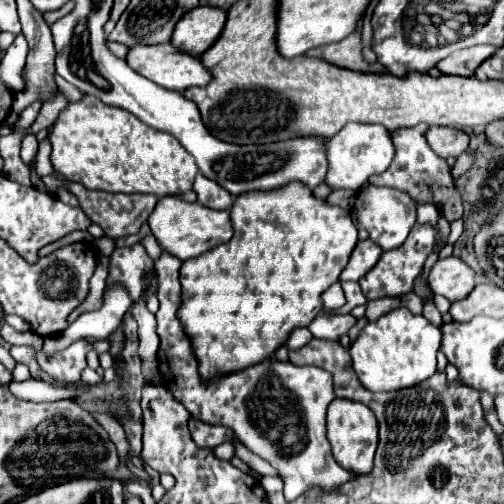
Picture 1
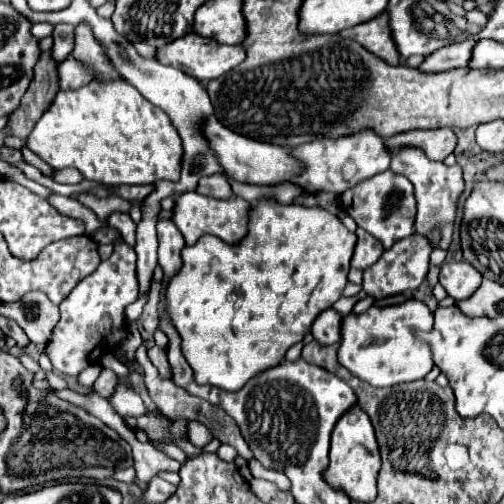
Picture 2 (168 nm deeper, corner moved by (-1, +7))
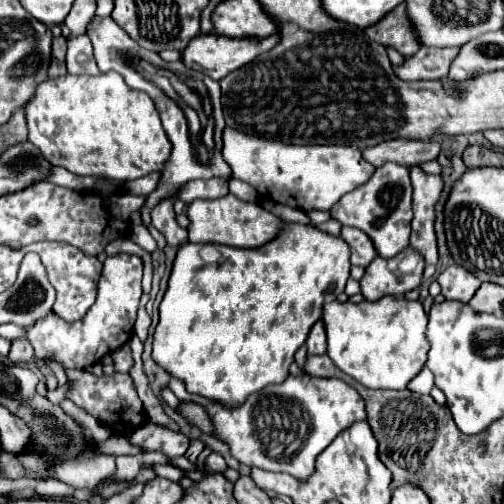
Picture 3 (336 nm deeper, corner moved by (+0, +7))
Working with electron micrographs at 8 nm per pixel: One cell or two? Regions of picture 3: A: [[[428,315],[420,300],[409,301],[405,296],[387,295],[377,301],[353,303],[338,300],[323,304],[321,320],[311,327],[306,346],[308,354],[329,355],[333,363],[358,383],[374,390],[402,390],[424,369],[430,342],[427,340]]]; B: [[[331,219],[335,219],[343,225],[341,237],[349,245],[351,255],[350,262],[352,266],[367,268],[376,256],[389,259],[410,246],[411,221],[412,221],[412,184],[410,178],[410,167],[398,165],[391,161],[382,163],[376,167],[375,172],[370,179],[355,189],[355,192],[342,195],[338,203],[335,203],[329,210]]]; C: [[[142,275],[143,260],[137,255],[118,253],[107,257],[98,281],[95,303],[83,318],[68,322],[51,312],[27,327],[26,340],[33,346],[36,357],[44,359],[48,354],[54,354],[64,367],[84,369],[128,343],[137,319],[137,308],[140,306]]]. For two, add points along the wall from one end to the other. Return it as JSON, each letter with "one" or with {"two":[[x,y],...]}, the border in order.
{"A":{"two":[[321,319],[326,337],[326,353]]},"B":{"two":[[343,226],[355,226],[362,230],[374,246],[376,255]]},"C":"one"}

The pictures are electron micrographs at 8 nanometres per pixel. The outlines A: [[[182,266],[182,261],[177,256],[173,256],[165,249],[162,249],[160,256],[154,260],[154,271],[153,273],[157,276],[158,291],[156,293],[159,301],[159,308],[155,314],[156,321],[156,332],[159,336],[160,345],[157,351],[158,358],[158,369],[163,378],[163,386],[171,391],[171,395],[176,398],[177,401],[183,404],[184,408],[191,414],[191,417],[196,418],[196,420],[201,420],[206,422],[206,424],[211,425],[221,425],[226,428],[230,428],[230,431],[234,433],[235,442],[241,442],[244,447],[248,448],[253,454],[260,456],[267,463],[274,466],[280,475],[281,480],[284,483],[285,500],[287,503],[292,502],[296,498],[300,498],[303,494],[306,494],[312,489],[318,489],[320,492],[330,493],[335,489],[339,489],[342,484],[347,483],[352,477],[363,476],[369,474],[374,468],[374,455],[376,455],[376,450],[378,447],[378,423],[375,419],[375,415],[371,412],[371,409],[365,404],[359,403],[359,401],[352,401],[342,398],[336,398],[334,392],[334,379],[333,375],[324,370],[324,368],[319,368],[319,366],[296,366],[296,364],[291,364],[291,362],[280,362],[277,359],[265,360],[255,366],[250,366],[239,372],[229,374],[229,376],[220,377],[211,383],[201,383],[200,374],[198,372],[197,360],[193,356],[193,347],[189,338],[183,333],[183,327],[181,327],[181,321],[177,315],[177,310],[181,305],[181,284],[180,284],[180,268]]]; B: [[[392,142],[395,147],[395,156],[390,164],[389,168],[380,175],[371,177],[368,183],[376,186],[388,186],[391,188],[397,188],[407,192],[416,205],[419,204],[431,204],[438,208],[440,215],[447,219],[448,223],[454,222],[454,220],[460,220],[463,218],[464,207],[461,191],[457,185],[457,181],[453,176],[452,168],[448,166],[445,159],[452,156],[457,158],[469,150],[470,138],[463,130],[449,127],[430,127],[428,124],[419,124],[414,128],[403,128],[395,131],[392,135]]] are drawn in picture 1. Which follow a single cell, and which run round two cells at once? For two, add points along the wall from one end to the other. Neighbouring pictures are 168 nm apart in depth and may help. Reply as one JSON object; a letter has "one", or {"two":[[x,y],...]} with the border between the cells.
{"A":{"two":[[336,398],[326,410],[326,439],[334,459],[352,476]]},"B":{"two":[[430,127],[424,133],[426,144],[444,159]]}}

